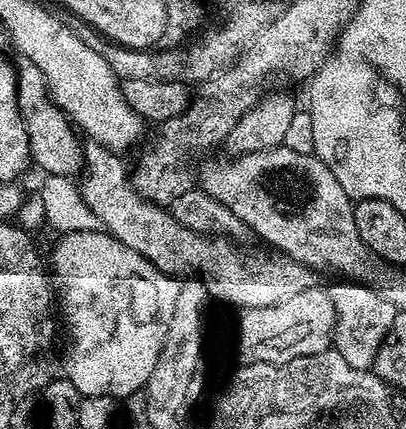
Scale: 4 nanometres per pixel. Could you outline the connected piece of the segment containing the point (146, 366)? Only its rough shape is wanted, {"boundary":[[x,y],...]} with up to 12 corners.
{"boundary":[[106,230],[51,252],[80,397],[131,396],[179,284]]}

